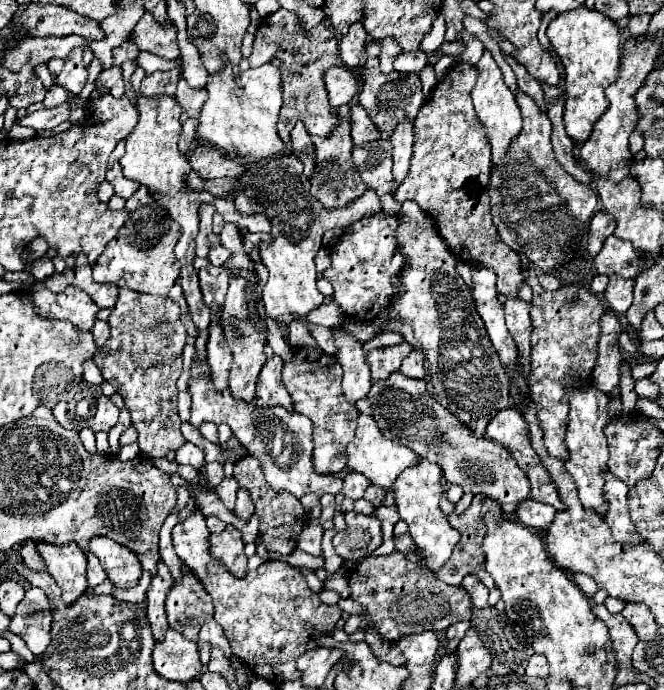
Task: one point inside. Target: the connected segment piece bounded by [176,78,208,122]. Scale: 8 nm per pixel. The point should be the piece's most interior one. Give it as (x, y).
(190, 99)

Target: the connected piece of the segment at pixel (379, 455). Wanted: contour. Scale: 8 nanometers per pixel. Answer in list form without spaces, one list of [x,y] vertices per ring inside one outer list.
[[[360,414],[358,418],[358,428],[356,428],[356,436],[354,440],[348,444],[348,468],[362,472],[364,476],[371,479],[370,482],[374,485],[382,487],[386,491],[384,506],[391,507],[394,505],[395,498],[393,493],[393,483],[400,476],[400,472],[404,472],[410,466],[418,464],[418,454],[412,452],[410,448],[384,438],[384,434],[380,432],[378,424],[374,422],[372,416],[364,416]]]

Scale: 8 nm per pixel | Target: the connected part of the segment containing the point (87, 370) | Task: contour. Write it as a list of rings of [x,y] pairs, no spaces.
[[[94,360],[84,362],[84,380],[86,380],[86,382],[90,382],[90,384],[94,384],[94,386],[102,386],[104,378],[102,378],[102,374],[100,374],[98,366],[94,364]]]

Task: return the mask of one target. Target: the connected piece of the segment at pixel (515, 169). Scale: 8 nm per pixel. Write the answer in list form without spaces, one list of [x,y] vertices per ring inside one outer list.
[[[520,92],[516,96],[516,102],[522,110],[522,118],[524,118],[524,126],[520,130],[520,134],[512,140],[512,146],[508,148],[508,154],[504,156],[504,162],[500,162],[500,166],[492,166],[492,174],[490,174],[490,212],[492,212],[492,220],[494,226],[500,234],[500,238],[518,254],[524,254],[536,268],[544,270],[544,272],[554,272],[554,268],[564,268],[568,262],[572,262],[574,258],[580,256],[582,250],[582,242],[584,242],[584,234],[588,234],[588,222],[592,220],[596,206],[598,206],[598,198],[596,192],[590,190],[590,186],[576,182],[554,158],[552,154],[552,122],[548,120],[548,116],[536,106],[536,102]]]

